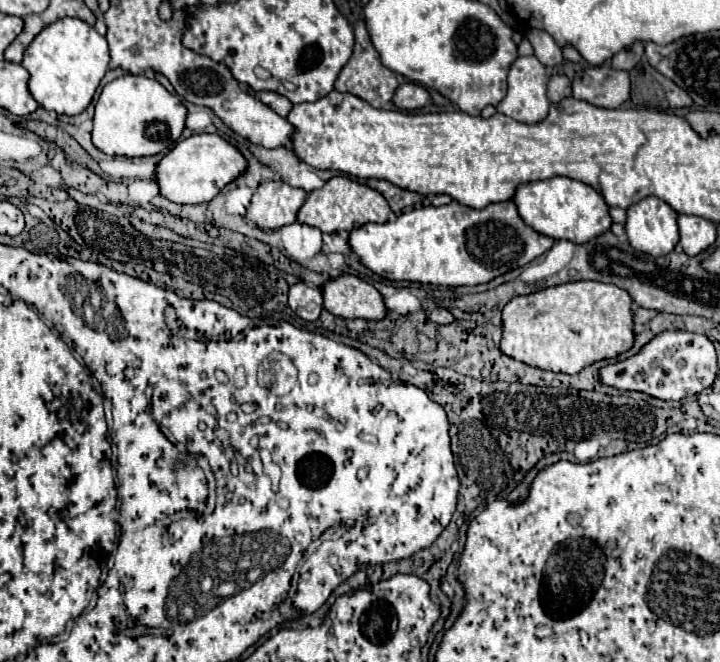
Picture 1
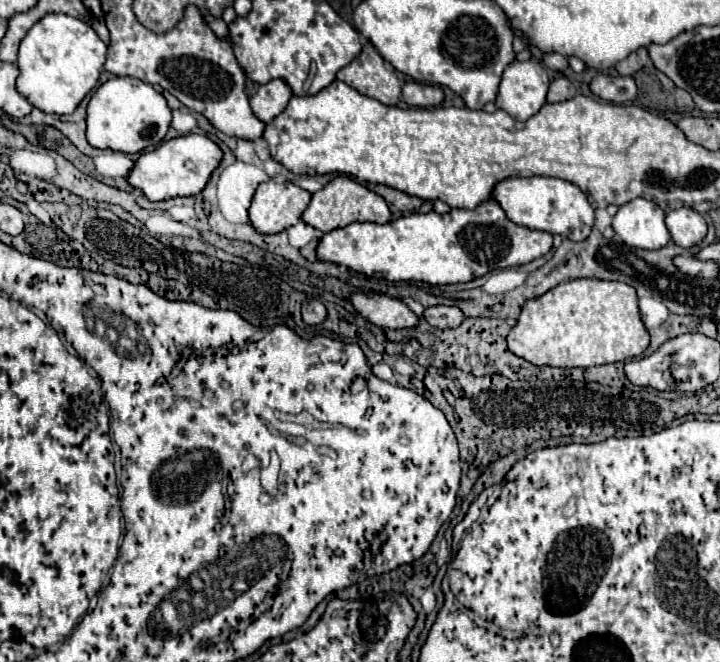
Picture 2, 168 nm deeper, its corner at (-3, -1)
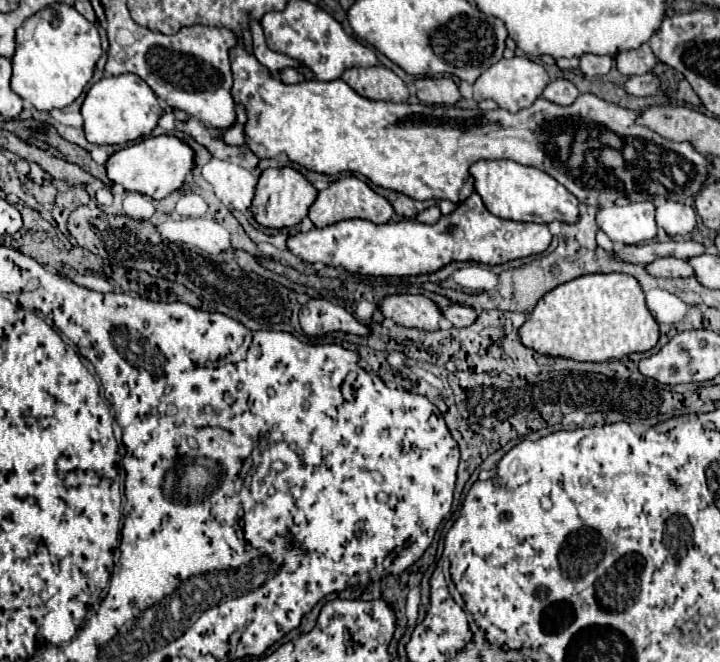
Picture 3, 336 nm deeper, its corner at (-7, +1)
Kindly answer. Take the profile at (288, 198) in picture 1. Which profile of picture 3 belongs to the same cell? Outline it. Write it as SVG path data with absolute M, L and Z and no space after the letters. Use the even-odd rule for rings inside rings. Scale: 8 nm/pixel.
M282 167L282 169L266 169L260 175L256 195L252 201L252 213L254 219L268 229L284 229L284 227L294 227L298 225L306 215L310 205L314 203L318 191L306 181L306 177L292 167Z

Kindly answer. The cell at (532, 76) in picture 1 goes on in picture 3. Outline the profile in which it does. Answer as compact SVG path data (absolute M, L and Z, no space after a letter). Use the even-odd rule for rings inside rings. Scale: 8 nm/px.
M528 57L500 59L496 65L486 69L480 75L480 79L474 83L474 101L492 99L498 103L498 107L502 107L510 113L518 113L520 109L526 109L528 105L532 105L542 95L542 91L546 89L548 83L550 83L550 77L540 63L536 63Z

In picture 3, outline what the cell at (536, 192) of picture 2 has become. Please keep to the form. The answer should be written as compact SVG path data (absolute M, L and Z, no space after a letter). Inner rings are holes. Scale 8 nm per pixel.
M478 161L470 167L470 173L474 177L476 193L482 197L486 209L502 219L512 219L520 223L542 223L548 225L552 221L560 223L576 223L580 215L580 201L554 177L548 173L526 167L516 161Z

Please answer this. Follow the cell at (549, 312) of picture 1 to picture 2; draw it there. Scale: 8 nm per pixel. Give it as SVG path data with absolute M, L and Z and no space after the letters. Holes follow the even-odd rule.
M572 279L556 285L538 299L524 303L518 323L508 335L508 349L518 357L534 365L552 365L552 367L594 367L604 363L624 361L626 357L636 357L646 351L650 335L640 319L638 297L634 287L620 281L606 279Z

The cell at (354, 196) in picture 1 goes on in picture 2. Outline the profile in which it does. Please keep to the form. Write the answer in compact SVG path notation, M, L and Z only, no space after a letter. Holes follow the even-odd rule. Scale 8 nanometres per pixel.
M338 175L338 177L334 177L324 189L320 189L320 191L316 191L316 193L312 195L312 201L310 201L310 205L306 207L302 219L304 219L308 225L316 227L318 231L328 233L328 231L332 231L332 229L336 229L336 227L346 227L348 223L354 223L354 221L388 223L388 221L390 221L390 209L388 209L386 201L384 201L380 195L376 195L374 191L366 189L364 185L356 183L356 181L350 179L350 177Z

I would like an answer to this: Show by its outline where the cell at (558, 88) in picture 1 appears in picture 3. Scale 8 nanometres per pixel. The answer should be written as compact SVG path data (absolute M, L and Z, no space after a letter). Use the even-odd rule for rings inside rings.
M556 79L556 81L550 81L548 87L544 89L542 97L556 103L556 105L572 105L578 97L578 89L568 81L568 79Z

